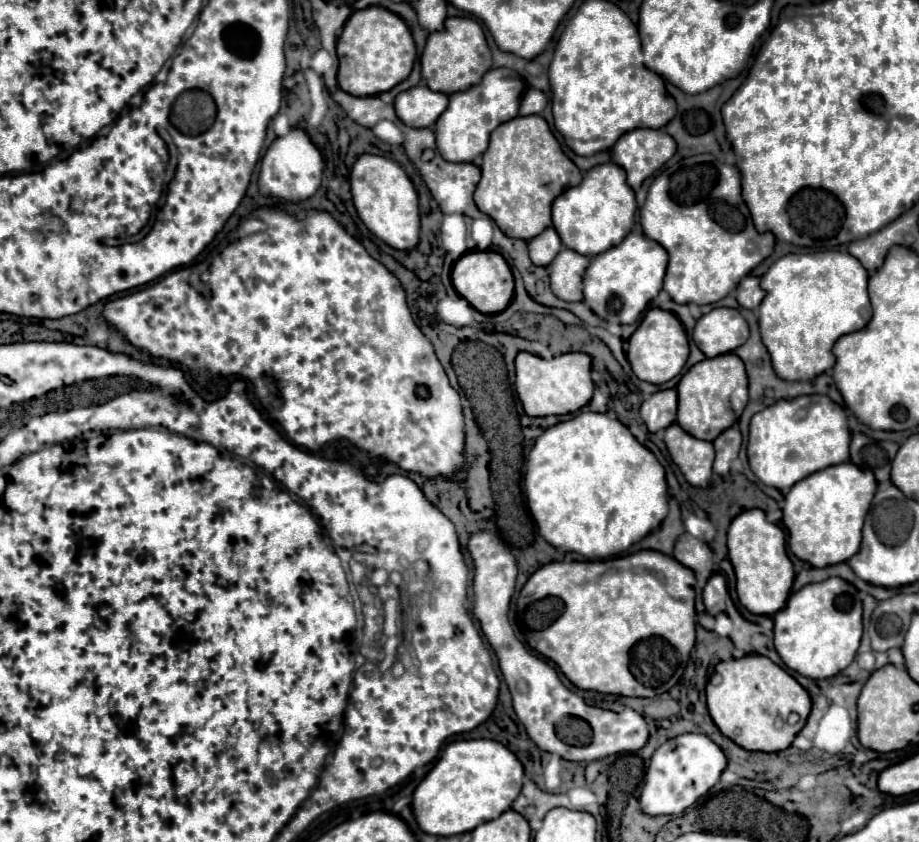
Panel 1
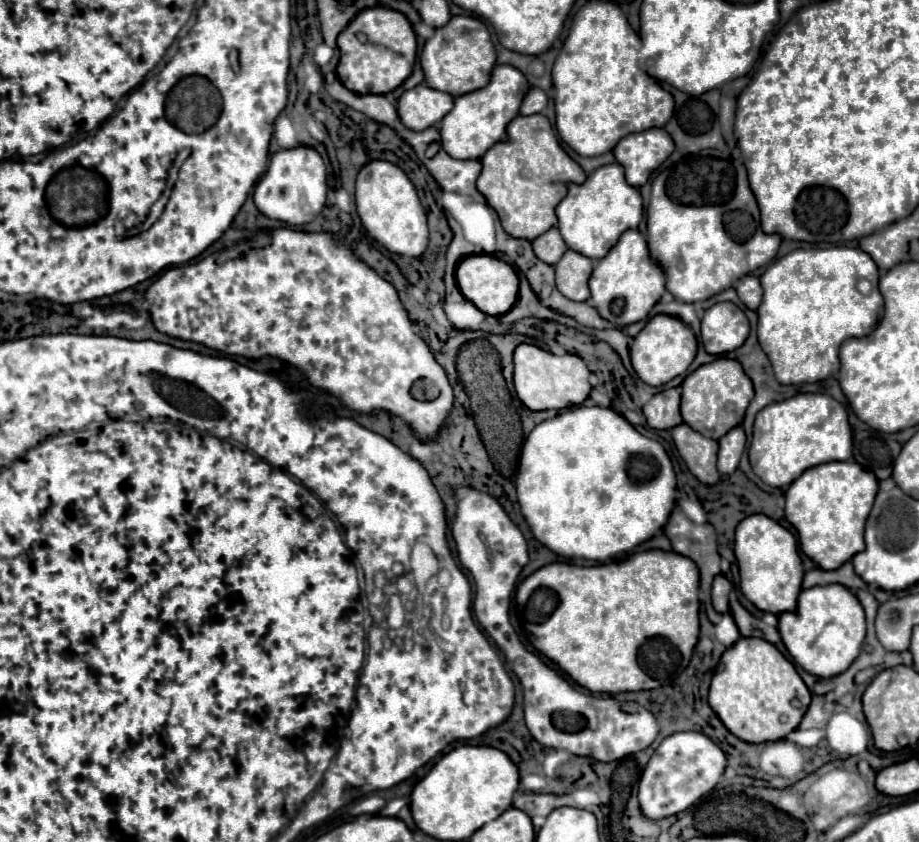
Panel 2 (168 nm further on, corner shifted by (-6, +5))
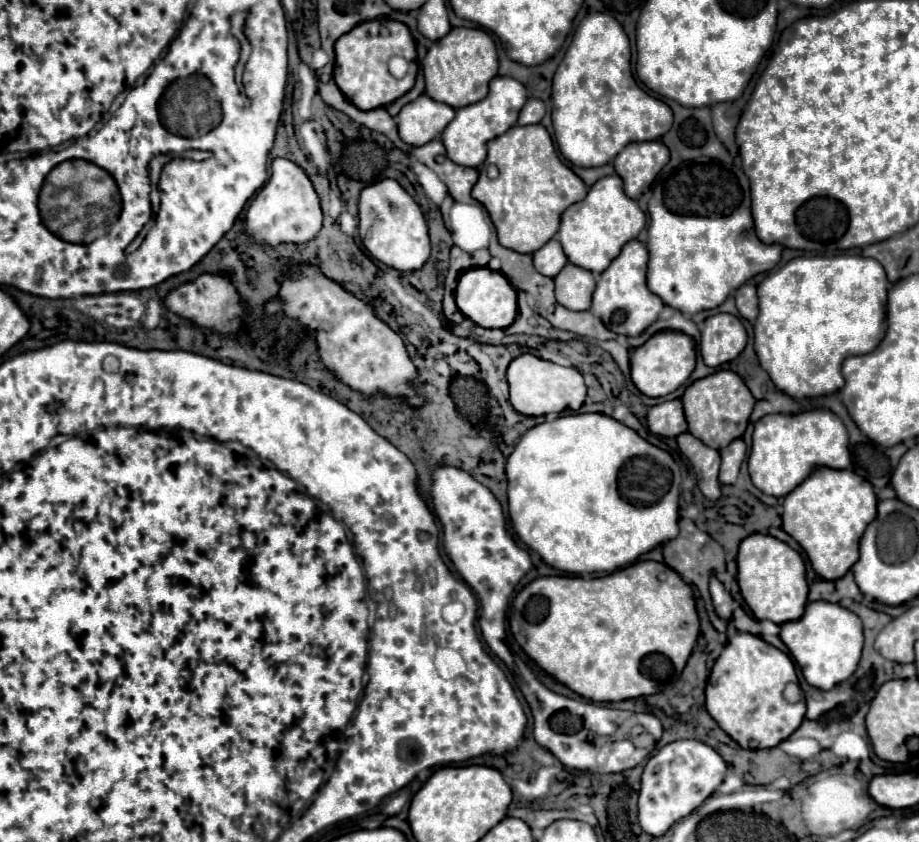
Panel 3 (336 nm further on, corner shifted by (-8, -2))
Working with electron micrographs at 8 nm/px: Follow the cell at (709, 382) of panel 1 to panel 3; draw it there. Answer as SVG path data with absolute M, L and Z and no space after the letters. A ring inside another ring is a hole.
M717 371L709 377L703 377L695 383L691 383L685 389L685 395L681 397L685 407L685 417L689 423L689 433L695 435L699 441L703 441L711 449L723 449L731 441L739 439L749 423L749 415L753 411L755 399L743 379L733 371Z

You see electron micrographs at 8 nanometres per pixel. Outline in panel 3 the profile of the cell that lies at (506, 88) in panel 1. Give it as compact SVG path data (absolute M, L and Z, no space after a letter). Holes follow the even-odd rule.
M497 75L489 85L489 95L475 105L457 109L455 119L443 131L441 141L447 149L447 157L451 157L451 161L465 167L475 167L475 169L481 167L487 157L487 143L503 135L509 127L517 123L519 111L525 105L525 101L527 101L527 89L517 79Z

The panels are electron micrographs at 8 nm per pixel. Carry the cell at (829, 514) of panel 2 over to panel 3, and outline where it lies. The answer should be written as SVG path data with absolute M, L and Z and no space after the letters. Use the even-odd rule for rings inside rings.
M817 469L783 501L783 531L807 553L813 569L827 581L841 579L859 559L859 539L875 519L877 497L869 481L853 471Z

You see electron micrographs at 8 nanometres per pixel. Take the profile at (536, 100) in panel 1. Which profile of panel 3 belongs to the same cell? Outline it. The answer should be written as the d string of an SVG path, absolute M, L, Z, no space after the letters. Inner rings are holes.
M529 99L523 105L517 123L519 125L535 125L535 123L539 123L543 119L543 115L545 115L545 103L541 99Z

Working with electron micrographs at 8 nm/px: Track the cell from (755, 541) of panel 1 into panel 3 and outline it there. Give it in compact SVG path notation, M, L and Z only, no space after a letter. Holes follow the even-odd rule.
M763 533L749 535L741 541L737 565L737 581L741 587L741 595L759 621L773 621L781 625L787 621L797 621L803 615L809 593L809 585L805 579L805 563L801 555L793 551L787 543Z

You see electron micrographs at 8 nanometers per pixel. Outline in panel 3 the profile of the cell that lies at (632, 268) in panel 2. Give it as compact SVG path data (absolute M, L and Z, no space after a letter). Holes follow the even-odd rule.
M633 239L623 247L621 255L601 273L597 281L597 289L593 293L593 305L589 311L595 317L599 317L603 325L607 325L607 329L611 329L613 333L639 337L651 323L657 321L663 309L663 301L659 301L659 297L655 297L655 293L651 293L647 287L645 279L647 261L649 261L647 247L637 239Z

